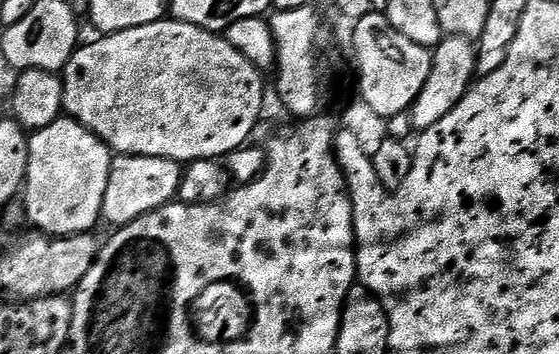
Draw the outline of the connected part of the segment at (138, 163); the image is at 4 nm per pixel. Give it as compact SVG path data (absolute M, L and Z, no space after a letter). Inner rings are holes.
M117 155L110 166L110 178L106 182L106 198L102 213L103 223L123 226L132 224L138 218L158 210L164 204L171 204L180 191L182 168L175 160L157 156Z

